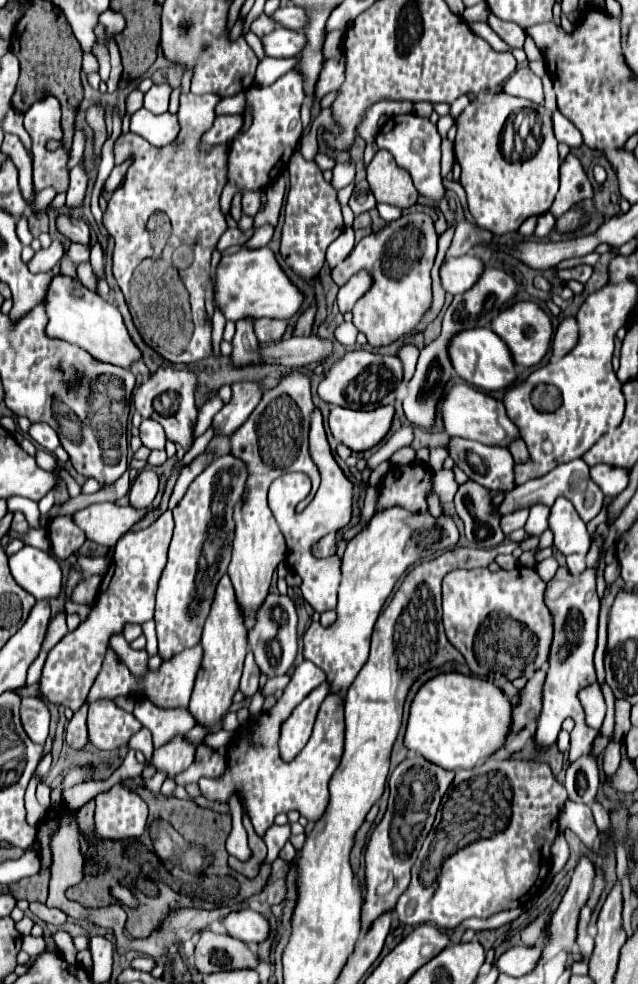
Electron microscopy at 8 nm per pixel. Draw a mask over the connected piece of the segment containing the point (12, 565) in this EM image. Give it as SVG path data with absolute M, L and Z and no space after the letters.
M23 547L9 555L9 569L17 585L21 585L35 599L59 597L63 575L53 555L35 547Z

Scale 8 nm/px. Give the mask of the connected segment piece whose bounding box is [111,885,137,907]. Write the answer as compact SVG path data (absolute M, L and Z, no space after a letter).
M115 885L113 887L113 891L111 891L121 903L125 903L127 907L135 907L137 905L137 901L135 901L135 897L131 895L131 891L127 889L127 887L123 887L123 885Z

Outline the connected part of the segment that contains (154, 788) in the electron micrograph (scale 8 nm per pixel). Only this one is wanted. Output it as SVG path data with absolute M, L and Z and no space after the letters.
M155 771L155 775L153 775L153 777L149 779L142 779L145 782L145 785L151 789L152 793L157 795L160 793L161 783L165 781L165 777L167 777L167 775L165 775L163 771Z

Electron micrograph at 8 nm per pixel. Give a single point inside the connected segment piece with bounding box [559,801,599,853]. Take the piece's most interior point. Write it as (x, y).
(577, 817)

